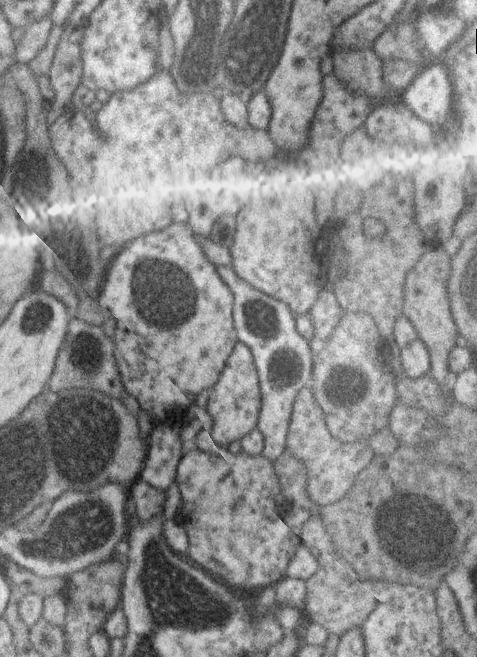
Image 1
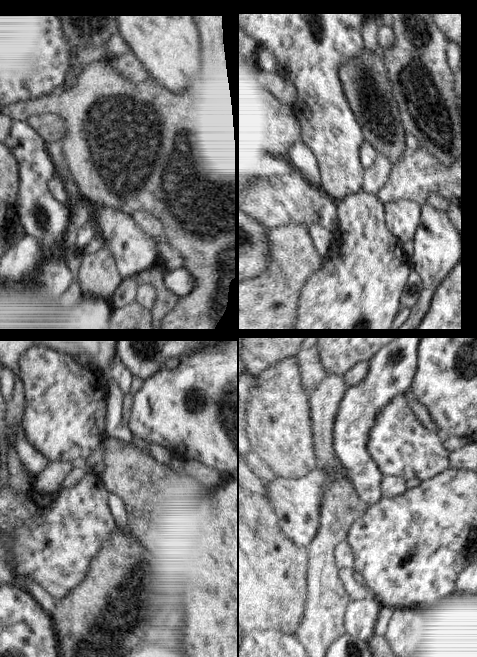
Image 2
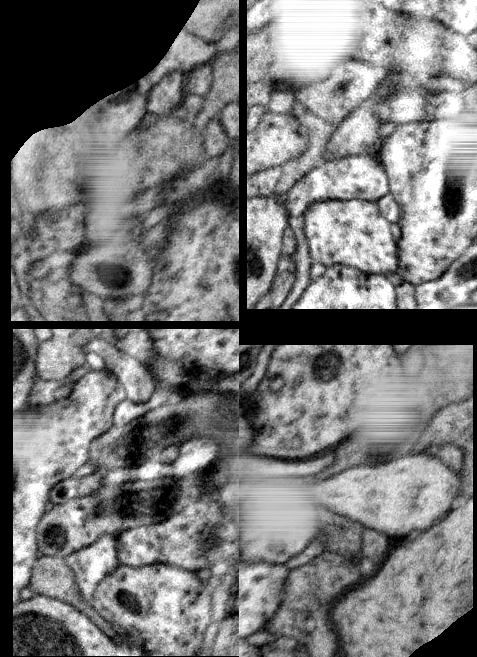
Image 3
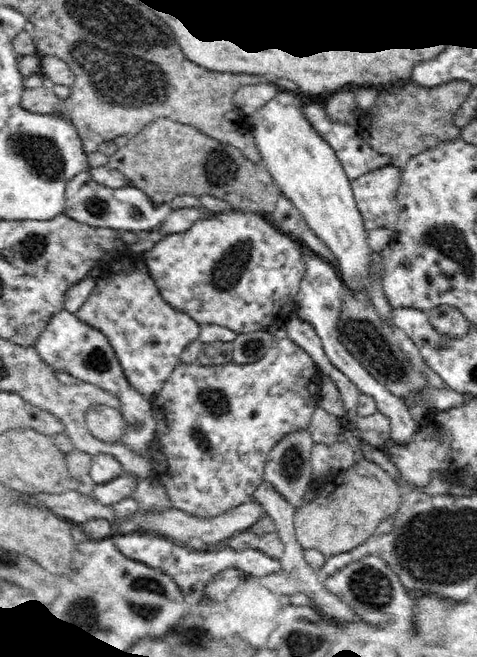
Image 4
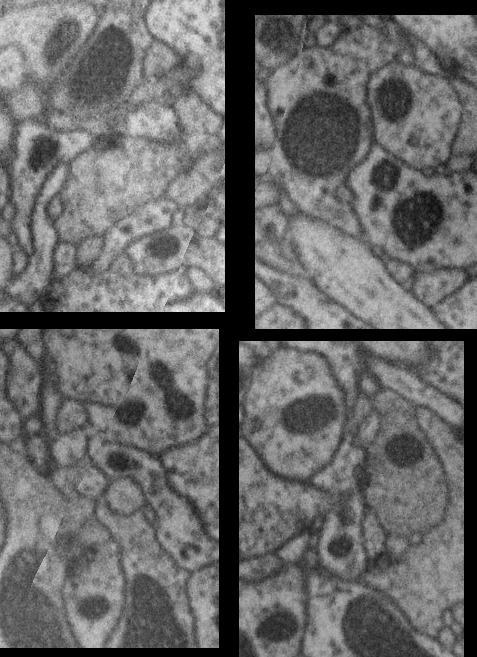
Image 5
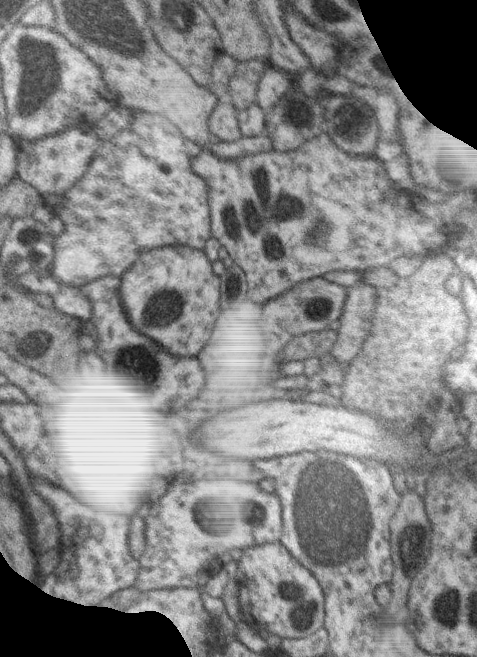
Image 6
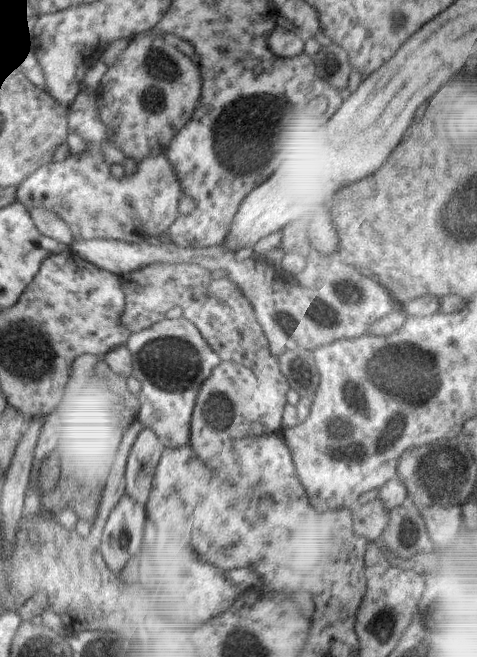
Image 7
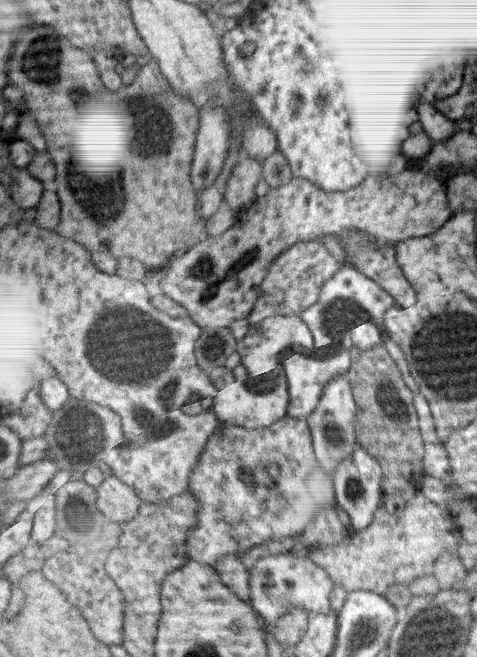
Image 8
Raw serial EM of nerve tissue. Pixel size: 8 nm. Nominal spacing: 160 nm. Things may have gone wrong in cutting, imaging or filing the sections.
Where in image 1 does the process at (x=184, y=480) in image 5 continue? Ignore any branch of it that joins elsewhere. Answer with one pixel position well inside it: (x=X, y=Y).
(x=233, y=402)

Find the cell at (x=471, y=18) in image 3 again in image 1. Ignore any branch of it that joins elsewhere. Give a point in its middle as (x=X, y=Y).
(x=407, y=646)

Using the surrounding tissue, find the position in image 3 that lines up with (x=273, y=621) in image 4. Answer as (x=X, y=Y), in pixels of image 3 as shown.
(x=15, y=200)

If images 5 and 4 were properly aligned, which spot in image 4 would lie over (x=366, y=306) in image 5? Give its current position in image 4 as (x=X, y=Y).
(x=342, y=253)

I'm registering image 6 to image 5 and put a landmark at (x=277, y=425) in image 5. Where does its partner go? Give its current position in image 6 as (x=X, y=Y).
(x=186, y=286)

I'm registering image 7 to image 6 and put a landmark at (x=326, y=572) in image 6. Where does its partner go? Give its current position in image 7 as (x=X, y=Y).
(x=220, y=88)

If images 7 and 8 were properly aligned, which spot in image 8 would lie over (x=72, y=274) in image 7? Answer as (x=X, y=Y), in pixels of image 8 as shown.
(x=441, y=247)

